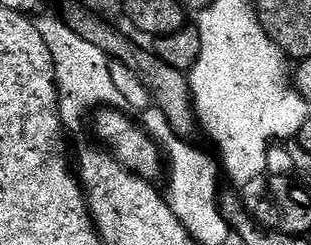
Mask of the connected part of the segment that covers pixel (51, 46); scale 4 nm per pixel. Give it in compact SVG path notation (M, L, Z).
M38 16L35 24L39 35L43 35L43 43L47 43L47 51L53 60L53 80L57 82L57 102L62 126L69 131L79 128L84 123L85 116L87 121L94 107L124 106L123 95L119 95L119 87L115 87L111 80L109 57L103 55L99 47L85 42L80 35L75 35L75 31L71 31L71 27L67 27L60 16L45 16Z

